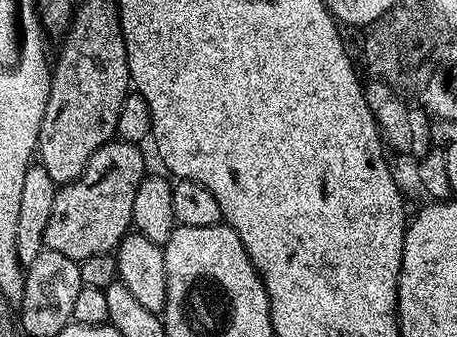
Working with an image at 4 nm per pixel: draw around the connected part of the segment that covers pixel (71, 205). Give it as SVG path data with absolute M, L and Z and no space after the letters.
M111 139L88 159L82 174L54 194L52 219L44 231L45 248L60 251L68 259L81 262L88 255L114 253L132 229L132 203L136 187L148 176L146 161L133 141Z

